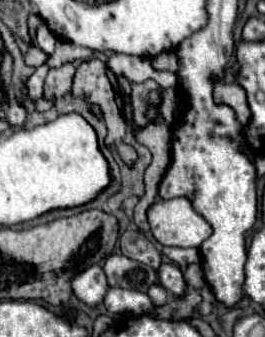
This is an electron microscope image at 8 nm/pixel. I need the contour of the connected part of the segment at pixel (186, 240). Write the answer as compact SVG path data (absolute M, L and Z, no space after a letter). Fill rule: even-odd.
M188 197L154 201L148 207L148 223L156 241L162 245L172 245L172 247L200 247L200 243L208 239L208 235L212 235L212 227L200 213L196 213Z

